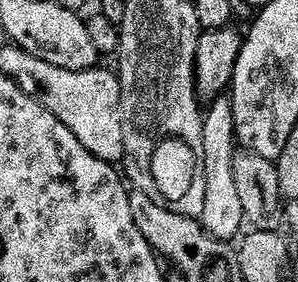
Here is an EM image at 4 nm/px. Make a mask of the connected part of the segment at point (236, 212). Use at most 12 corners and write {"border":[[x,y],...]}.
{"border":[[235,108],[204,112],[207,201],[199,222],[233,241],[245,223],[235,185]]}

